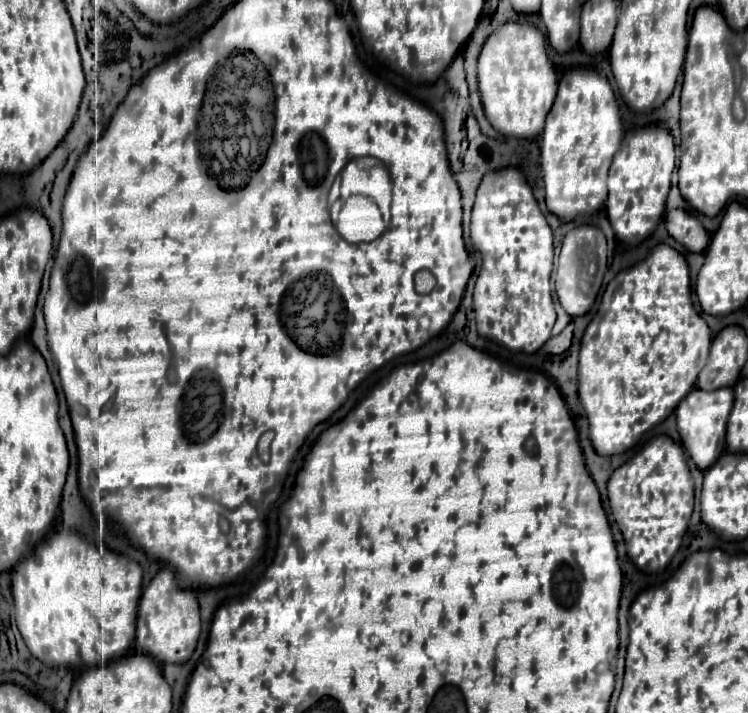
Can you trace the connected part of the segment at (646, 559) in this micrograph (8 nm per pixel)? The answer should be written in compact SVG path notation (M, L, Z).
M666 434L648 440L632 460L612 472L608 500L632 562L648 574L664 570L682 544L694 508L694 480L682 446Z

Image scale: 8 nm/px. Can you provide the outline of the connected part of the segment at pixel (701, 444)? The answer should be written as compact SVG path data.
M694 388L676 408L676 422L680 438L696 462L700 470L712 466L712 462L724 452L726 444L726 420L732 410L732 388L718 388L718 390L702 390Z

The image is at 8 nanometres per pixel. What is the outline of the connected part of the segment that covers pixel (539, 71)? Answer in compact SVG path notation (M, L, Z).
M506 22L492 32L478 58L478 88L486 118L500 134L538 136L558 90L558 78L546 54L546 36L530 22Z

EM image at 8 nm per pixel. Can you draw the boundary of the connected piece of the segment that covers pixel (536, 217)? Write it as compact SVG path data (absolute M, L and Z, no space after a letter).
M508 166L484 176L472 208L470 240L482 260L474 286L478 334L498 340L510 350L536 352L550 338L556 320L550 286L554 236L532 188L518 168Z

